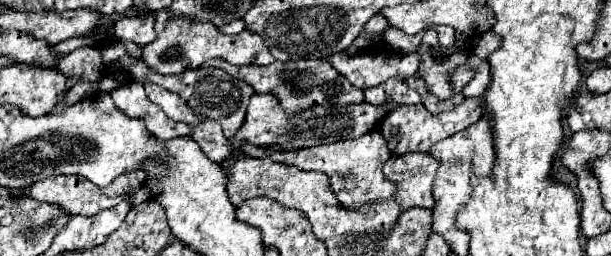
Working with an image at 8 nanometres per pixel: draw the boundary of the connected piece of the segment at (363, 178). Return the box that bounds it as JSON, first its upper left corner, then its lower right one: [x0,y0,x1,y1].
[241,130,395,208]

